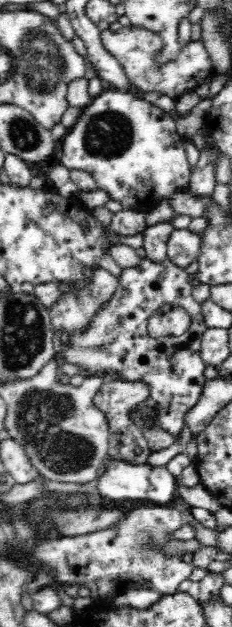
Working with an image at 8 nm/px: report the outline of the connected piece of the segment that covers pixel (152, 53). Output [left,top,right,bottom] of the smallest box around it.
[101,27,214,101]

